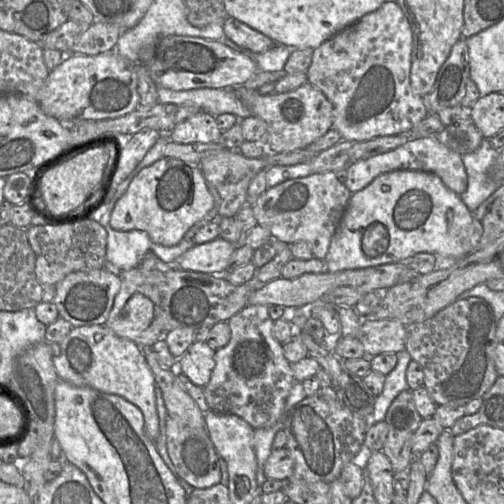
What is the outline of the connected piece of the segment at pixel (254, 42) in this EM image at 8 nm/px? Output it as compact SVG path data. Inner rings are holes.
M232 17L225 20L223 31L225 38L253 53L264 53L276 45L266 35Z

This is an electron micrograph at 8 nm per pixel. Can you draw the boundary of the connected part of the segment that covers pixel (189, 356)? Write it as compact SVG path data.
M195 341L178 358L178 367L195 385L204 388L215 367L215 351L205 341Z

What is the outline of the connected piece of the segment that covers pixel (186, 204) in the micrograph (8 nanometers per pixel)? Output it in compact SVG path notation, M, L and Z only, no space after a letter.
M163 157L132 179L112 210L110 225L118 231L146 231L154 243L175 246L213 207L214 198L199 165Z

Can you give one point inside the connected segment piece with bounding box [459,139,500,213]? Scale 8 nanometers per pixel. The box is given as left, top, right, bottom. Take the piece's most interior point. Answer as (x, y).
(480, 186)

